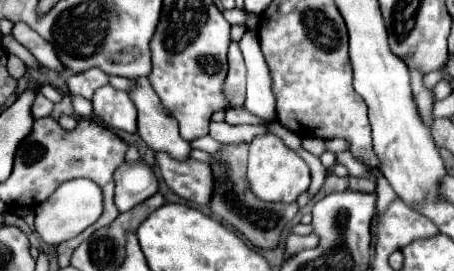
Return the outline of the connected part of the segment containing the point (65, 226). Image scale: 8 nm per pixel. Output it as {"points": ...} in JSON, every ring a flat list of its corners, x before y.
{"points":[[69,180,59,190,53,192,49,200,35,208,35,232,49,246,59,246,75,236,79,236,87,226,91,226,103,210,103,196,99,186,91,180]]}

